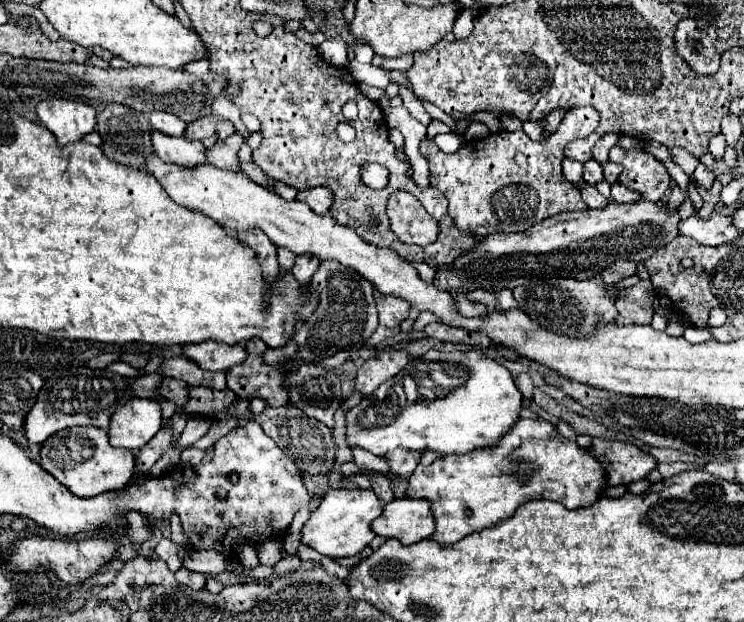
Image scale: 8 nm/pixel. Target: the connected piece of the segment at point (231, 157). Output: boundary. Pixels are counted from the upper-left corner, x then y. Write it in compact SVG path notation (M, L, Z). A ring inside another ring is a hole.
M232 134L226 140L216 142L212 148L206 148L208 164L222 170L240 170L238 168L238 148L243 143L240 134Z

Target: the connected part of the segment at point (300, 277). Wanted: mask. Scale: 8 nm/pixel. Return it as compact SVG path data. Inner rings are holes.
M296 256L296 262L294 262L294 268L292 268L292 274L294 278L304 286L310 282L312 274L318 270L318 260L314 256Z

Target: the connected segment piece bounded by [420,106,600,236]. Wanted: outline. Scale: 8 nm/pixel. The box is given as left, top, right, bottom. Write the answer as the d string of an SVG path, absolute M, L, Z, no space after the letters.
M592 106L584 108L572 108L566 112L564 120L560 122L558 130L546 140L546 142L534 142L528 138L524 130L508 132L500 130L496 134L490 134L482 140L468 140L462 144L460 150L446 154L436 148L432 140L420 142L420 154L428 160L430 166L430 178L432 182L442 182L442 190L448 200L448 214L452 220L458 222L458 228L474 230L478 236L488 236L496 232L524 232L532 224L538 224L544 218L550 218L560 212L574 212L574 210L586 210L580 190L570 184L562 174L562 160L564 160L564 146L574 138L586 138L598 128L598 112Z

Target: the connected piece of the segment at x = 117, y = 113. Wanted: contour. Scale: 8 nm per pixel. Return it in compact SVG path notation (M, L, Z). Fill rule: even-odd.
M108 104L96 118L96 128L102 136L102 150L104 154L124 166L142 170L144 160L148 154L152 154L152 142L150 142L150 122L144 114L122 106L122 104Z

